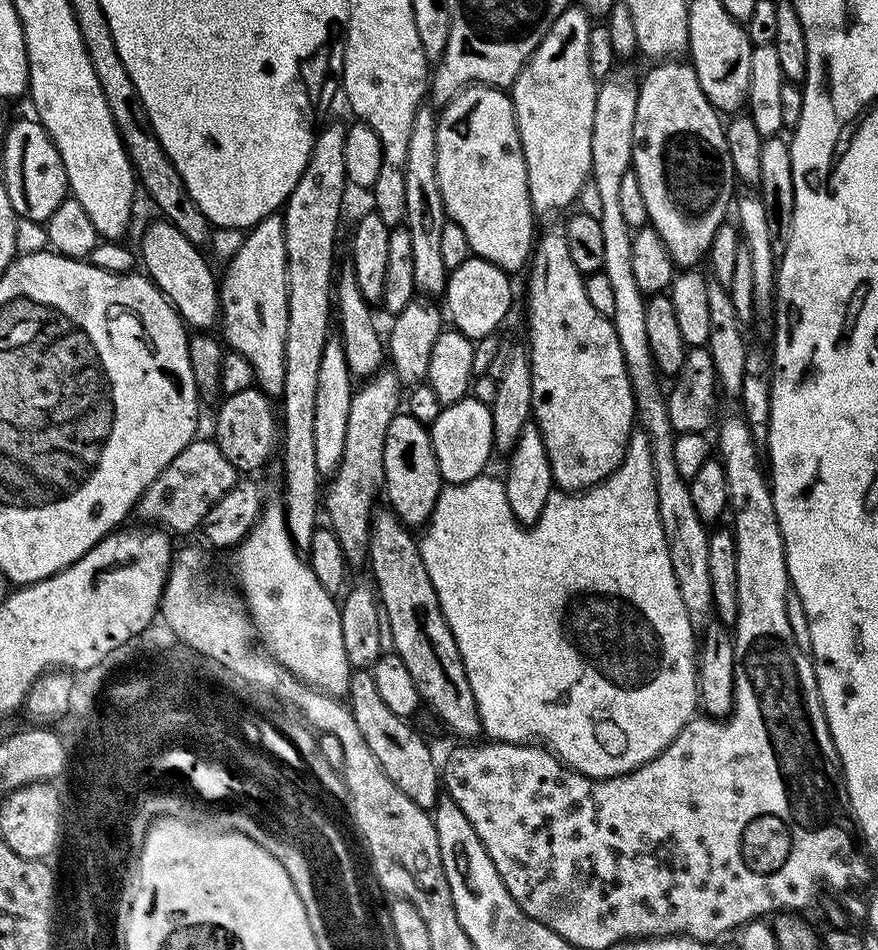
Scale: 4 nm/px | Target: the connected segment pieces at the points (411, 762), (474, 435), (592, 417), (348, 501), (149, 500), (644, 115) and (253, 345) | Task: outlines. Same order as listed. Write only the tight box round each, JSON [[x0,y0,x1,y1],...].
[[346,671,442,810],[430,394,494,485],[528,227,637,494],[322,370,402,566],[135,438,240,534],[631,62,738,270],[219,214,288,398]]

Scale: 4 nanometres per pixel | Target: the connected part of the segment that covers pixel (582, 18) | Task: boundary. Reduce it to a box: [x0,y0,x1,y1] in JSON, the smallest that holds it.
[510,6,598,217]

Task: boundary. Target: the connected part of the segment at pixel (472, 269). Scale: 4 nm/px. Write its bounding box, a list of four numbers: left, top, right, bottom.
[446,258,512,342]

